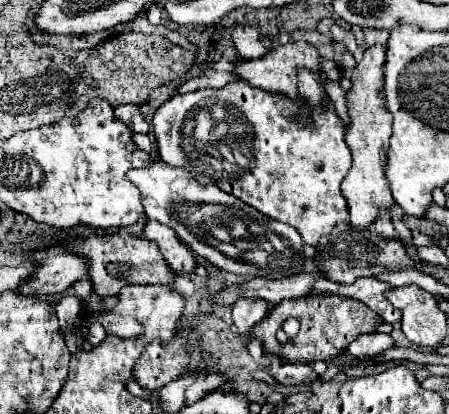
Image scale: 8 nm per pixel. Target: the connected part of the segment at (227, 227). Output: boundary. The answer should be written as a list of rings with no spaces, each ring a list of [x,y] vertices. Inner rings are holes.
[[[158,160],[146,170],[130,170],[128,178],[132,184],[136,184],[136,188],[142,194],[146,216],[170,226],[194,254],[206,258],[216,268],[234,274],[264,276],[264,278],[284,278],[284,276],[300,274],[304,270],[304,260],[306,260],[302,252],[304,242],[296,228],[260,214],[248,204],[242,204],[238,198],[222,192],[214,184],[200,186],[184,168],[174,168]],[[226,234],[236,240],[238,238],[256,240],[258,248],[264,252],[246,252],[246,260],[228,258],[226,254],[210,246],[210,238],[224,240]]]

